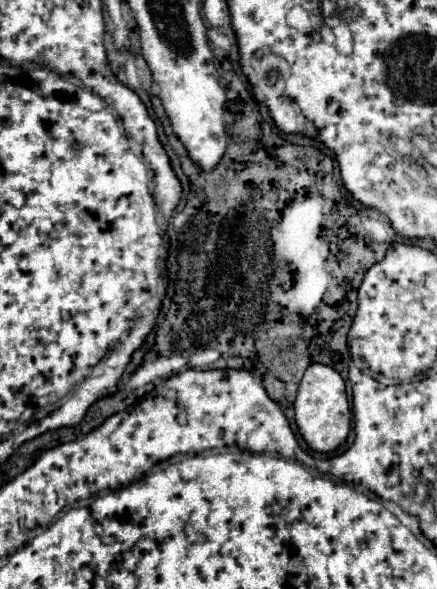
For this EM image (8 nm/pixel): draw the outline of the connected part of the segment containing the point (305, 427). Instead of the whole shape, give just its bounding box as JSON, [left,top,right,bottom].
[294,364,350,452]

